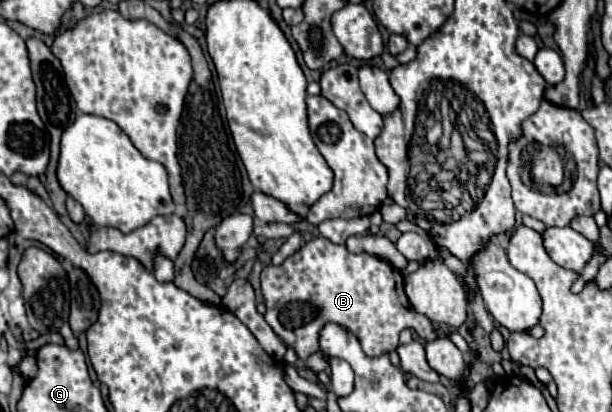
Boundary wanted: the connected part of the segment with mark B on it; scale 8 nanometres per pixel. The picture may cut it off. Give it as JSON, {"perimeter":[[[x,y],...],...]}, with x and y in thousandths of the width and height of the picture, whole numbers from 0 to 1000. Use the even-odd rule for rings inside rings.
{"perimeter":[[[528,575],[502,585],[485,614],[469,624],[462,643],[436,643],[426,658],[426,711],[436,745],[433,779],[446,794],[462,837],[475,842],[495,876],[521,847],[518,808],[534,779],[554,784],[580,808],[600,867],[642,852],[662,794],[678,799],[691,828],[714,818],[704,779],[672,750],[652,653],[613,619],[570,614],[564,595],[547,595]]]}

